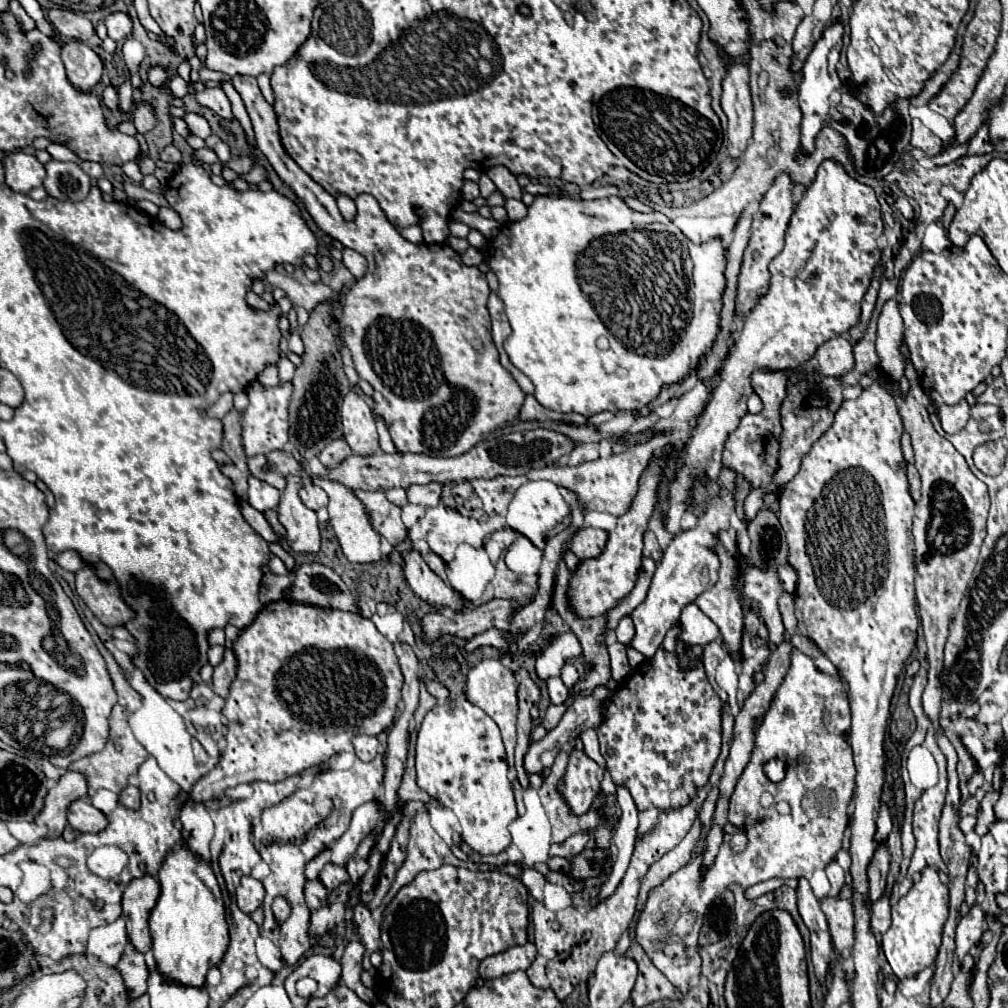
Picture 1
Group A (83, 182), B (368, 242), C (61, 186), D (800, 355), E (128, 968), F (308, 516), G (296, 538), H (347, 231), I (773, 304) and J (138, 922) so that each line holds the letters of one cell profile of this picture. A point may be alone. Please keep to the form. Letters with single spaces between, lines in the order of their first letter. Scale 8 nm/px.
A C
B H
D I
E
F G
J

